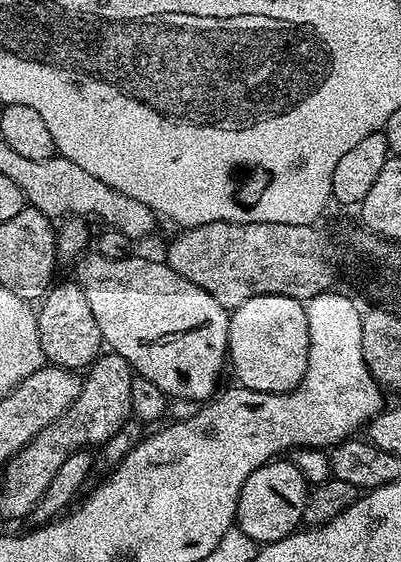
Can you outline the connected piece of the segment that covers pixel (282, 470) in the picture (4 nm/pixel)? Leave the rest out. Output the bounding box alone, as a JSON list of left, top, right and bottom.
[237,458,312,545]

